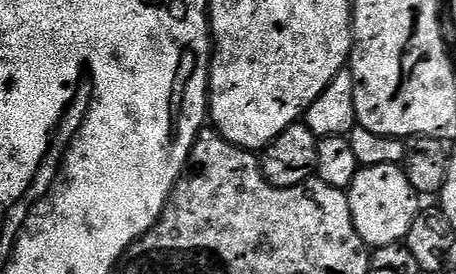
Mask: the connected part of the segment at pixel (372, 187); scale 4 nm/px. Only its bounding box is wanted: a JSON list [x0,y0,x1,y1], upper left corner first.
[348,165,420,249]

